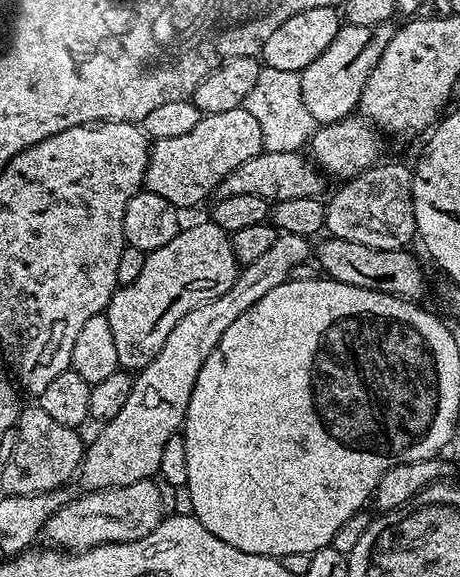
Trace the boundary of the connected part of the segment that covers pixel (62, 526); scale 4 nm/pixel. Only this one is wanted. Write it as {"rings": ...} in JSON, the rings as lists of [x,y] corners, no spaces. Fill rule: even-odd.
{"rings":[[[149,480],[81,493],[81,498],[80,495],[73,497],[72,501],[58,508],[50,520],[46,520],[43,537],[48,537],[53,547],[65,552],[93,550],[102,544],[142,540],[142,536],[150,536],[150,532],[154,532],[154,528],[158,528],[158,524],[166,517],[164,498],[156,484]]]}

